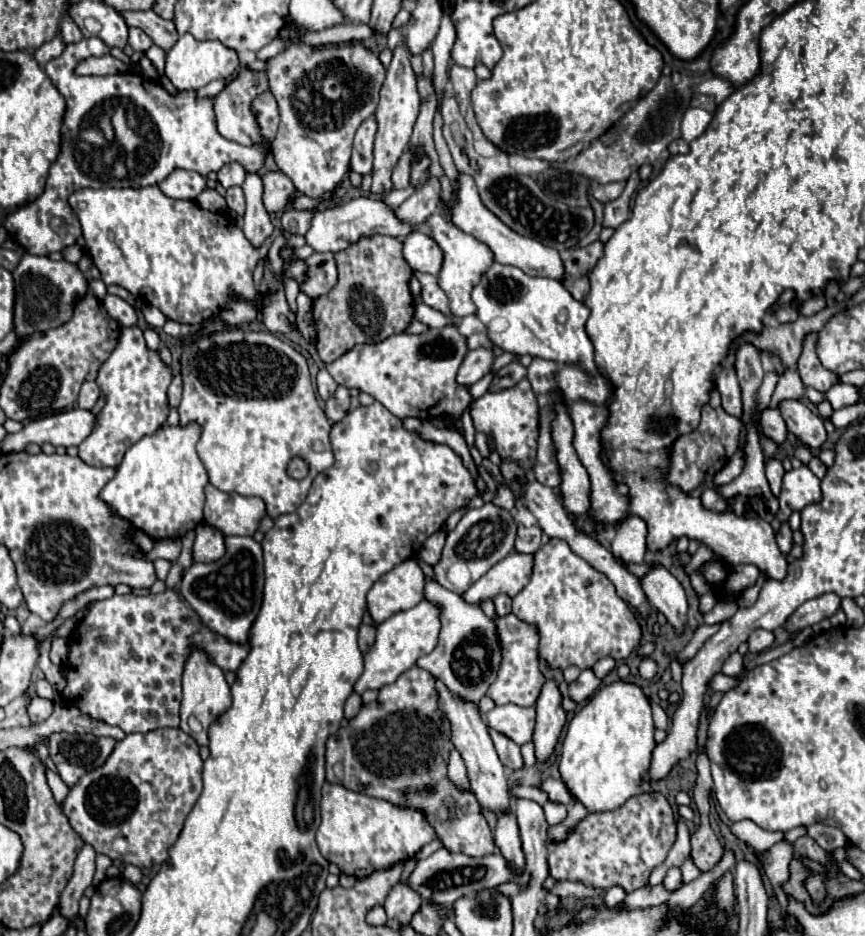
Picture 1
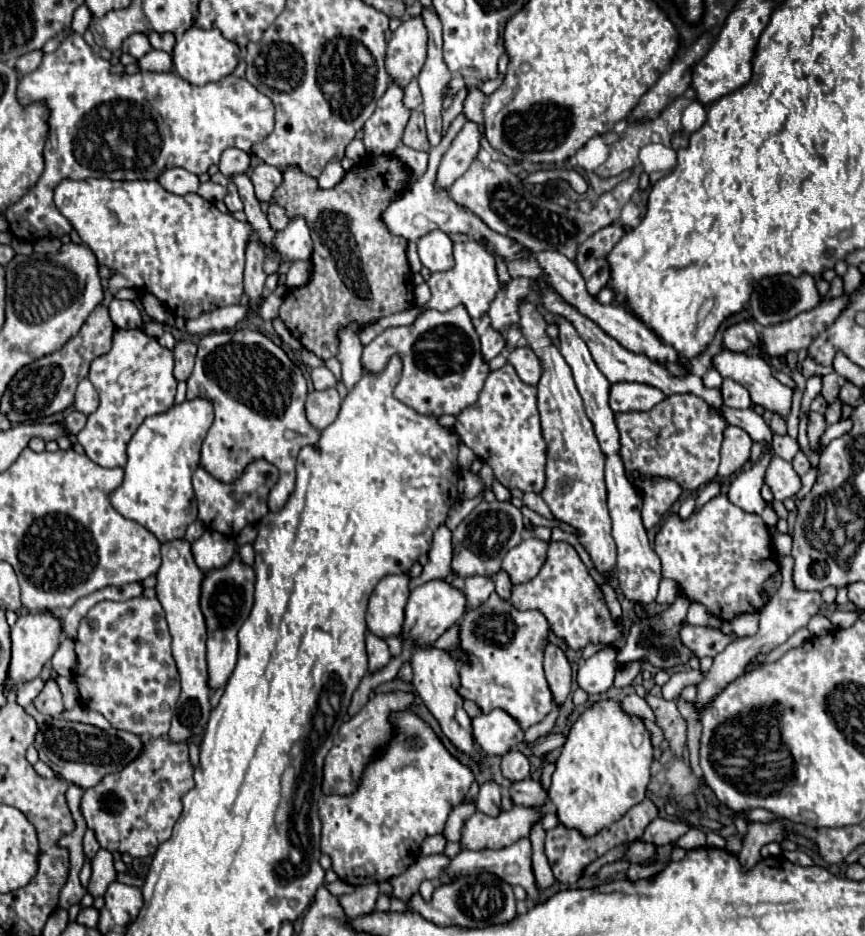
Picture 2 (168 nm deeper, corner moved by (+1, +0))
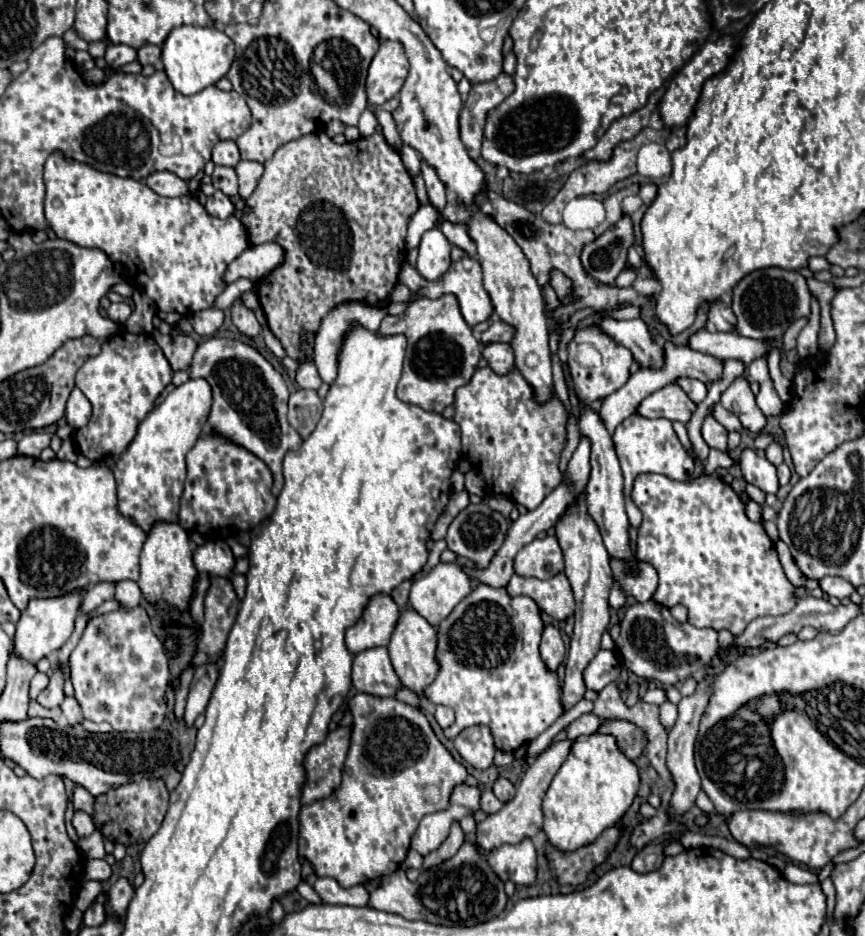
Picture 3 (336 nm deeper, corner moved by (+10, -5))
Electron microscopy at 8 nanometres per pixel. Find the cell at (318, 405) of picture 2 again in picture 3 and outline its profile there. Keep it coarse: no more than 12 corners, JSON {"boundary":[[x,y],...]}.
{"boundary":[[298,390],[288,400],[290,426],[308,438],[322,416],[316,390]]}

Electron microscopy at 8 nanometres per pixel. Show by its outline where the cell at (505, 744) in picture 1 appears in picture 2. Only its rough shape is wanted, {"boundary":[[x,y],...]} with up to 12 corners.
{"boundary":[[519,751],[501,757],[501,771],[509,781],[529,777],[529,759]]}

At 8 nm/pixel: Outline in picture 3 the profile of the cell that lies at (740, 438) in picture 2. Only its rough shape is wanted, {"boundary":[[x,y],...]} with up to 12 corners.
{"boundary":[[710,414],[702,438],[710,448],[728,452],[728,430]]}

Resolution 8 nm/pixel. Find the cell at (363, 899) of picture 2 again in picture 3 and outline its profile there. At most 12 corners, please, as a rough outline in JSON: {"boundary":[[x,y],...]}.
{"boundary":[[302,882],[296,890],[310,904],[322,904],[310,884]]}

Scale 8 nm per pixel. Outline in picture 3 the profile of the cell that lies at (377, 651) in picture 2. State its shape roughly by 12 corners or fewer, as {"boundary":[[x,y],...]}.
{"boundary":[[386,648],[354,656],[352,684],[372,696],[402,686]]}

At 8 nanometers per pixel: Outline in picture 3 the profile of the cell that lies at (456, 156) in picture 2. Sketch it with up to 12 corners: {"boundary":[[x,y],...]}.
{"boundary":[[512,76],[474,84],[460,114],[460,138],[480,158],[488,110],[514,90]]}

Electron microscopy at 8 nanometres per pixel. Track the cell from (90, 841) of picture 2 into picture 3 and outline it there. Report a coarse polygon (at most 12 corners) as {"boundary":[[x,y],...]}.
{"boundary":[[74,812],[72,826],[78,838],[96,830],[86,812]]}

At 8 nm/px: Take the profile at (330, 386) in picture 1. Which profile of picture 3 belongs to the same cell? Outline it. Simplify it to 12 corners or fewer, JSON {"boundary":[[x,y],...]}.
{"boundary":[[302,362],[296,372],[300,388],[318,390],[322,378],[312,362]]}

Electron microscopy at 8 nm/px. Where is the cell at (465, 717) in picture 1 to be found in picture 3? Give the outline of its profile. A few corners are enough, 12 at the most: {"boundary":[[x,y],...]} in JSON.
{"boundary":[[400,614],[388,652],[402,686],[424,698],[436,664],[436,630]]}

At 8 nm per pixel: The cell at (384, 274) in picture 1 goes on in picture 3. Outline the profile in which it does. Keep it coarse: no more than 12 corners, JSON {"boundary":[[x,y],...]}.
{"boundary":[[380,128],[284,144],[240,220],[290,358],[338,304],[390,304],[418,208]]}

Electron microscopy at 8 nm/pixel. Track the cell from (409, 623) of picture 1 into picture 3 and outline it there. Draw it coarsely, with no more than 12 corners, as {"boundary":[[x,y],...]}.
{"boundary":[[456,562],[412,584],[408,606],[438,628],[470,592]]}

